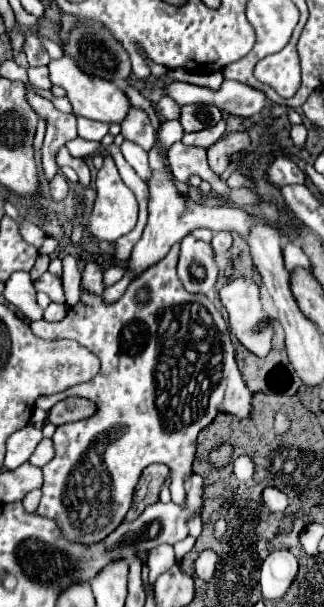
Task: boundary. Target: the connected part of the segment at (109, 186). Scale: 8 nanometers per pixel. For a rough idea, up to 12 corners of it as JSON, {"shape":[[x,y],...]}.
{"shape":[[106,156],[88,220],[94,240],[116,242],[138,220],[138,202]]}

